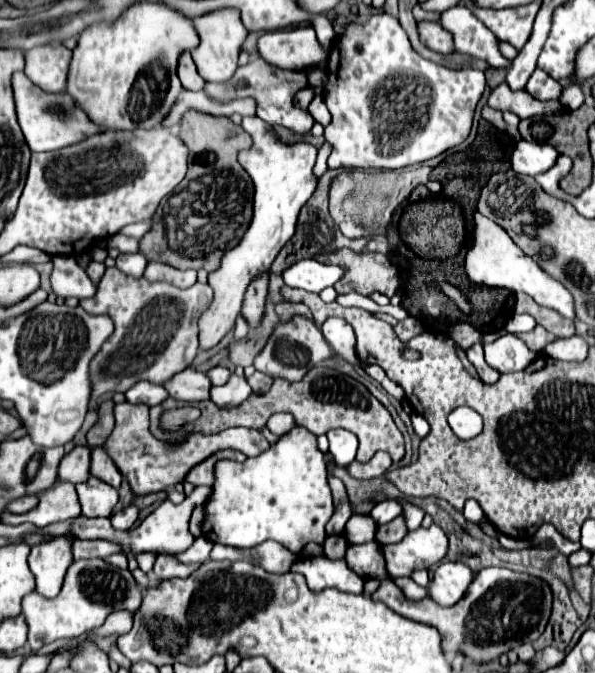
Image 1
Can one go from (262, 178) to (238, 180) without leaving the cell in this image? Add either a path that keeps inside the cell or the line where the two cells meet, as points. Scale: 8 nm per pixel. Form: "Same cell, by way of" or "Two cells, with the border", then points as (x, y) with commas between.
Two cells, with the border (222, 258), (227, 251), (234, 249), (241, 242), (253, 218), (253, 180), (238, 161), (239, 156), (253, 147), (253, 138), (240, 125)

